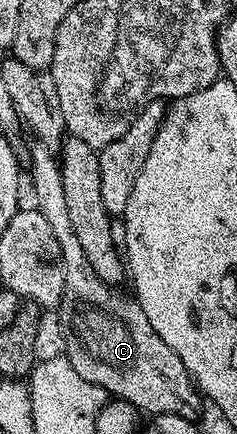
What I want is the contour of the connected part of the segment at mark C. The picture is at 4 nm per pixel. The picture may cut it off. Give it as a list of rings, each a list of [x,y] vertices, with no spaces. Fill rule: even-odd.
[[[36,143],[33,146],[34,205],[46,223],[50,223],[50,231],[54,231],[54,239],[58,239],[62,251],[64,294],[58,303],[58,312],[64,328],[68,362],[82,379],[102,387],[113,398],[130,403],[141,414],[161,412],[160,397],[181,397],[185,401],[183,412],[195,414],[201,408],[202,397],[187,367],[170,347],[166,347],[166,343],[162,343],[162,339],[158,339],[158,331],[150,327],[150,319],[146,319],[136,300],[131,296],[123,297],[119,288],[107,285],[94,275],[94,267],[90,267],[86,260],[74,235],[74,226],[70,224],[57,154],[51,153],[45,145]]]

